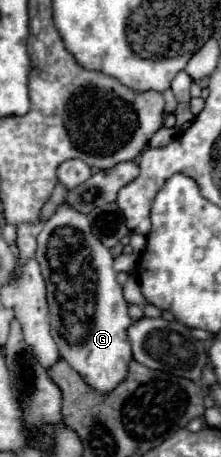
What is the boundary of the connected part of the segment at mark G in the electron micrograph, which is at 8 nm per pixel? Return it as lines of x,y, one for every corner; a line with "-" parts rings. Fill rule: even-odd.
60,204
38,234
36,260
42,268
42,276
48,288
50,330
60,350
60,358
64,358
84,378
84,382
92,386
92,390
96,390
98,394
110,394
120,382
124,382
124,378
128,376
128,366
134,360
128,342
128,328
132,320
128,316
128,302
122,296
122,286
118,284
116,272
112,268
114,258
110,250
92,234
86,214

